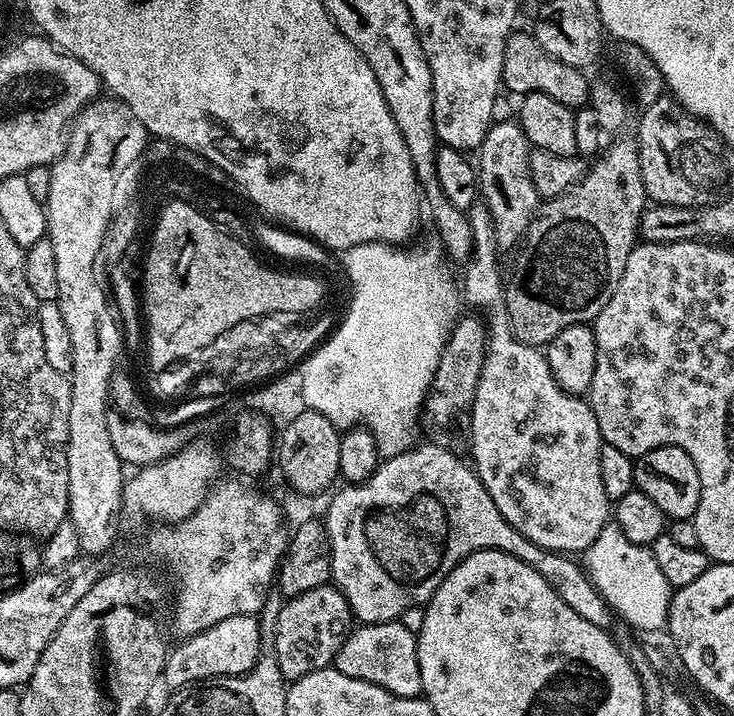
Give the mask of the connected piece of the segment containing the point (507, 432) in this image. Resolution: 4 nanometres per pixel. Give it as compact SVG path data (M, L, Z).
M477 202L468 211L468 221L470 230L474 230L474 247L472 254L467 261L468 269L464 272L464 300L477 313L482 314L482 320L487 329L487 344L485 346L484 365L481 368L481 376L478 378L476 396L472 400L470 415L472 414L472 460L476 477L486 486L490 498L494 498L494 506L506 518L506 522L514 530L521 532L526 539L542 546L547 552L562 552L565 554L583 554L588 551L588 547L598 538L598 534L603 530L604 525L610 520L610 501L606 498L606 490L602 490L602 474L598 474L598 454L600 453L600 431L598 422L594 418L591 406L588 405L587 399L579 396L569 396L558 386L554 374L550 374L547 355L539 347L524 344L521 340L516 339L512 332L512 327L508 321L508 306L504 302L504 293L506 291L505 281L500 281L500 264L496 261L498 249L496 239L494 238L494 226L490 218L488 205L483 202Z

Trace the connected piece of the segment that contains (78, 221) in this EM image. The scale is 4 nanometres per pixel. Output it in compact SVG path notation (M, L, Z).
M97 98L76 115L66 136L64 152L50 166L52 170L52 189L46 201L48 213L47 239L54 246L57 264L93 264L100 268L101 252L111 222L111 203L113 201L113 184L117 182L117 173L124 165L138 154L144 156L150 144L148 131L138 122L130 109L115 98Z

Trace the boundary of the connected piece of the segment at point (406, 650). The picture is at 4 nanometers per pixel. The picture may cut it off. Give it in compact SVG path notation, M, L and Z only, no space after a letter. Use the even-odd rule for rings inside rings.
M399 620L353 627L338 650L334 667L350 678L382 686L390 690L390 694L398 694L402 698L420 696L424 690L422 670L418 666L416 633L406 630L406 626Z

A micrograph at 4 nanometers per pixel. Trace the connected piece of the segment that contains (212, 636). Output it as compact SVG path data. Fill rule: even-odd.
M255 615L226 618L179 643L169 651L164 662L162 680L169 684L169 689L184 688L195 680L208 680L212 676L242 676L260 657L260 621Z

